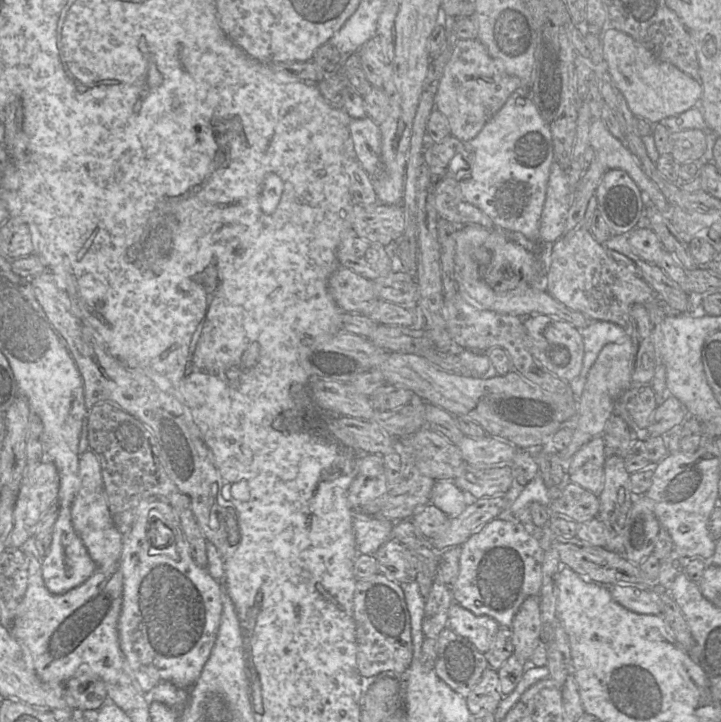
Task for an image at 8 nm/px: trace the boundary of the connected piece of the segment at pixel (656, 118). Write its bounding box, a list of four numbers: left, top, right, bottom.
[601,27,702,124]

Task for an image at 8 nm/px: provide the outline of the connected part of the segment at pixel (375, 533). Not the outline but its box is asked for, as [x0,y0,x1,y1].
[352,510,394,555]

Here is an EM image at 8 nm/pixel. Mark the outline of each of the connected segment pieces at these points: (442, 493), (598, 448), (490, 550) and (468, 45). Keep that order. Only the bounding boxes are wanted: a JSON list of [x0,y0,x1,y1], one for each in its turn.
[[430,480,469,518],[568,436,605,496],[451,518,543,628],[435,39,529,142]]

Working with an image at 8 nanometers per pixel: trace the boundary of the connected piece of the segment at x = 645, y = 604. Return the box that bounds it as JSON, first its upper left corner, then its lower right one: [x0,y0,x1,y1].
[609,585,662,615]

